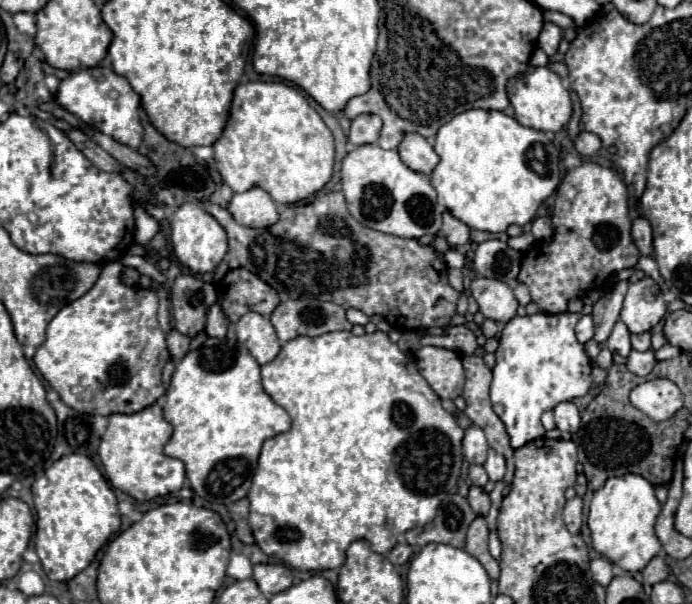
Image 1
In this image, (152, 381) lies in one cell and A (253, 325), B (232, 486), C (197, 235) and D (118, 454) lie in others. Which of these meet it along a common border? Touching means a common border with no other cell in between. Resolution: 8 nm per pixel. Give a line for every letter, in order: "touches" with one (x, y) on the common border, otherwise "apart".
A: apart
B: touches (164, 392)
C: apart
D: touches (135, 411)

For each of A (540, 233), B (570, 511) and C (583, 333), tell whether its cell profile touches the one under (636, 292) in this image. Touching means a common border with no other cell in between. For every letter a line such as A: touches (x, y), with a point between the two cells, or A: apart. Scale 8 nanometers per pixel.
A: apart
B: apart
C: apart

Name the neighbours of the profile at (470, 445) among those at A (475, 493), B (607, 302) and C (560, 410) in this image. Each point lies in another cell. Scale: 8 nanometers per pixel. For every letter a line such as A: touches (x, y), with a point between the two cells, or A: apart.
A: apart
B: apart
C: apart

